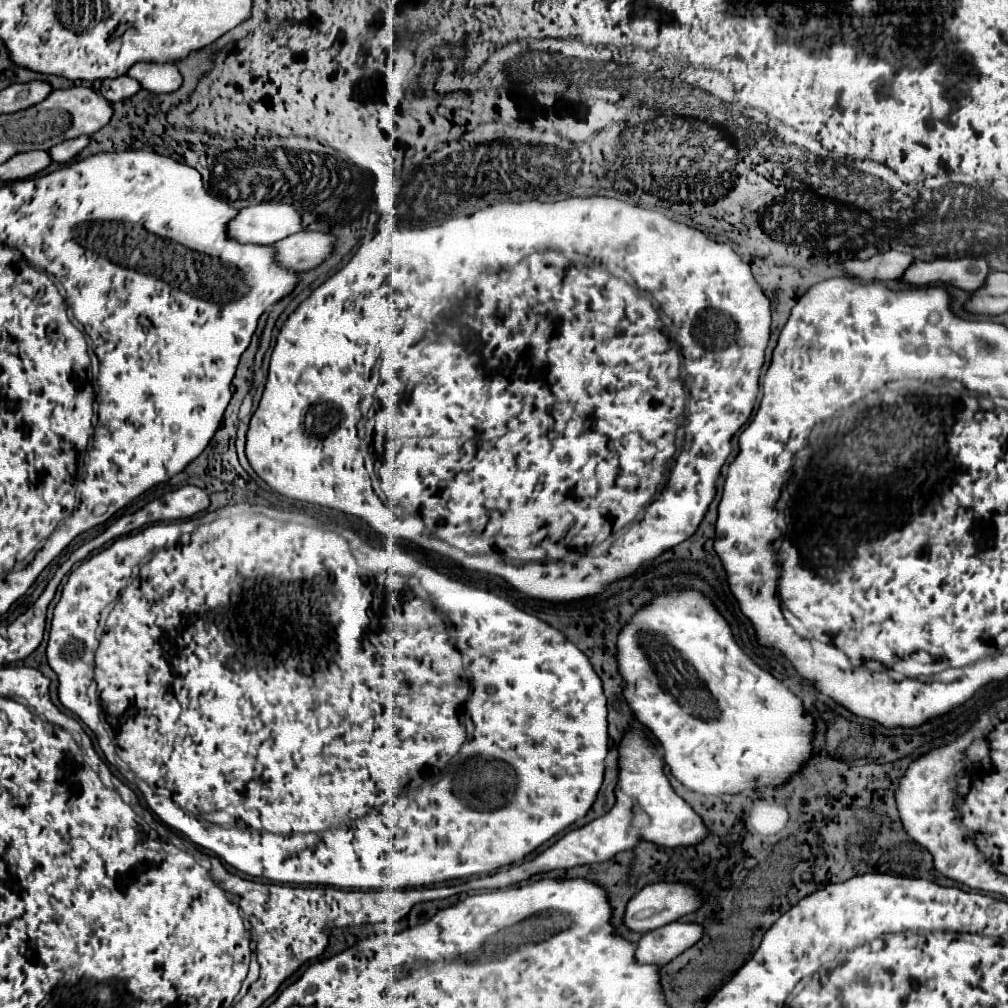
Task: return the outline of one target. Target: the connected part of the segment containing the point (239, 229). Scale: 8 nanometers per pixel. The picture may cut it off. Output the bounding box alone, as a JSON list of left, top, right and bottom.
[228,202,304,246]

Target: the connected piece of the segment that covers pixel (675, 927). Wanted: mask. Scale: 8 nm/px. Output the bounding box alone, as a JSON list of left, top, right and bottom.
[636,922,704,966]

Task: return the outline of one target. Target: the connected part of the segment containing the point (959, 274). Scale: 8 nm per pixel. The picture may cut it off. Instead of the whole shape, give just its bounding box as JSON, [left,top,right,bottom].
[900,258,990,292]

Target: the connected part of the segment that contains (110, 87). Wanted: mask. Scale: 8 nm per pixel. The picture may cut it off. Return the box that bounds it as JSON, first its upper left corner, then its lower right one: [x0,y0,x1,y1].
[100,74,142,102]

